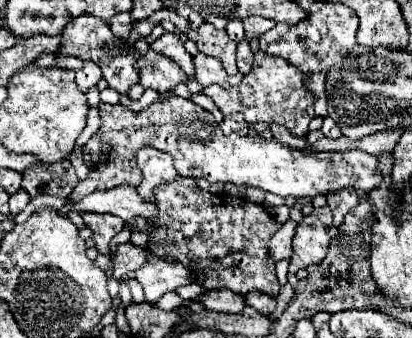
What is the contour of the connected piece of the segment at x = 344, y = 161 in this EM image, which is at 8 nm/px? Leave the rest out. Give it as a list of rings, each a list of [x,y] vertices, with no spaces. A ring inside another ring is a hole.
[[[180,96],[158,100],[140,114],[130,112],[122,104],[102,102],[99,105],[99,114],[102,116],[100,162],[86,180],[80,180],[76,184],[74,192],[70,194],[74,200],[82,200],[96,190],[108,190],[120,185],[137,187],[142,181],[142,172],[136,165],[134,154],[142,146],[152,146],[156,150],[168,152],[174,158],[174,166],[180,176],[204,178],[208,182],[222,184],[232,182],[254,186],[280,196],[314,198],[316,194],[328,194],[346,186],[354,186],[356,192],[364,196],[380,182],[380,174],[376,172],[378,160],[372,154],[366,154],[362,150],[302,154],[300,150],[288,148],[276,140],[264,140],[262,136],[224,136],[208,110]]]

